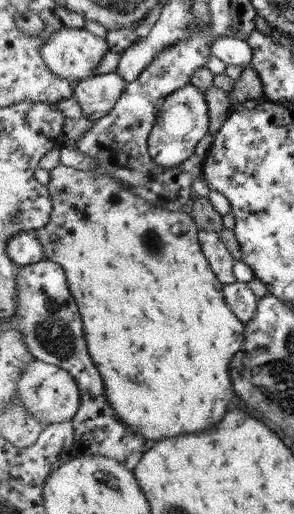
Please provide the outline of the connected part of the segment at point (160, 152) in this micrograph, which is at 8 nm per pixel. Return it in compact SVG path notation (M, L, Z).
M191 83L175 92L165 102L160 122L157 123L150 139L150 152L153 158L165 168L181 166L196 154L199 143L210 133L211 123L208 95L201 88Z

